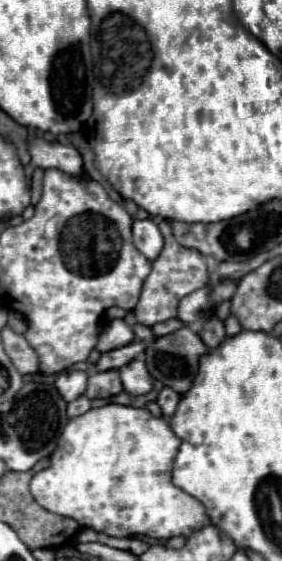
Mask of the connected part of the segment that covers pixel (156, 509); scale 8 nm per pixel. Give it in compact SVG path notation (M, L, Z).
M110 403L98 409L90 409L88 413L68 421L56 451L50 455L50 467L34 475L30 489L34 499L44 509L64 517L72 517L82 527L90 527L112 537L188 537L194 531L212 525L212 521L208 519L204 505L196 497L180 491L172 483L172 459L176 457L178 447L180 439L174 435L164 417L154 417L148 409Z

